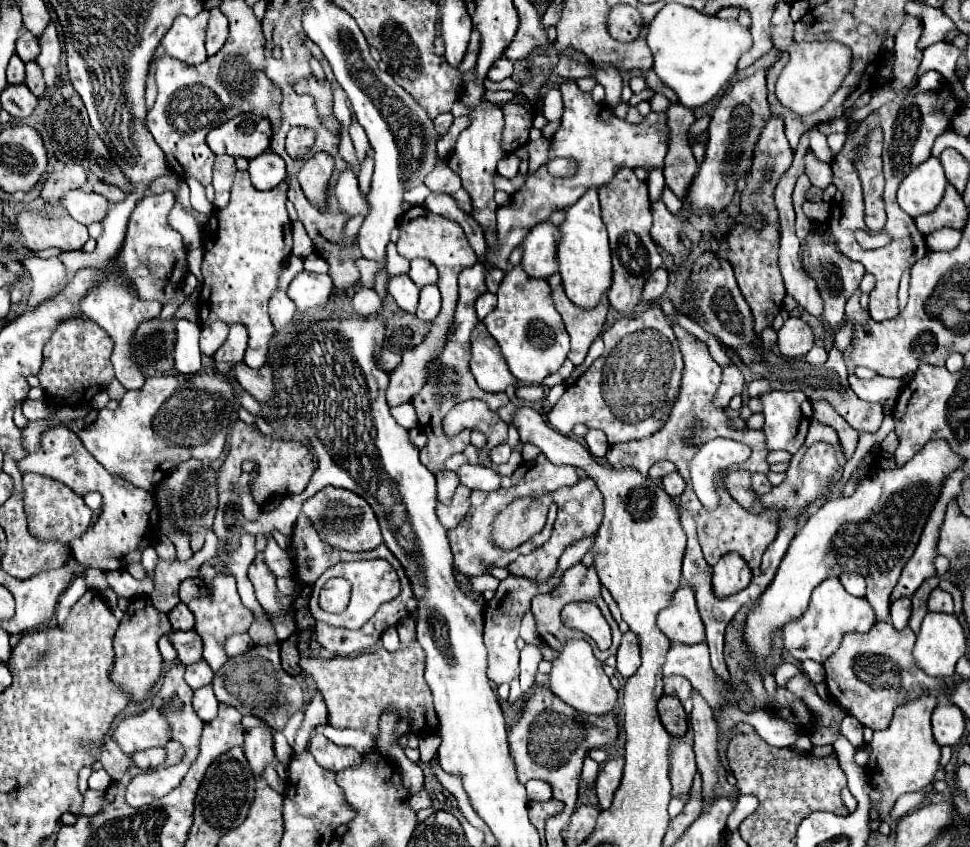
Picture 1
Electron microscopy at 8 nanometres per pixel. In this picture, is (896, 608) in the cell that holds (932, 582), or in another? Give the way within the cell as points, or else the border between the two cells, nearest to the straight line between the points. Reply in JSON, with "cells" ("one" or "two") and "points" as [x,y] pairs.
{"cells":"two","points":[[908,626],[909,619],[912,613],[911,598]]}

